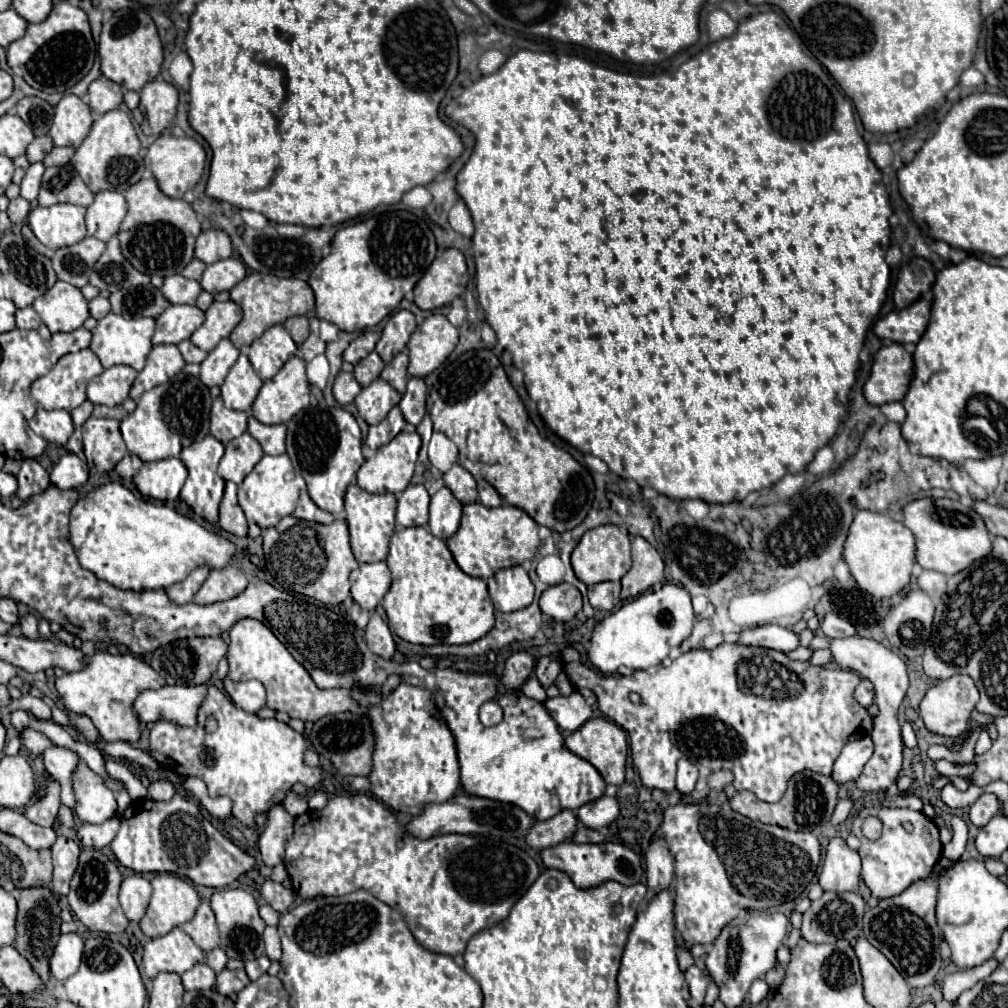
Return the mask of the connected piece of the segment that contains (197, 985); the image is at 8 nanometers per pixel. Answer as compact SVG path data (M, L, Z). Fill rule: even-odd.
M196 964L182 974L182 984L186 990L206 990L216 982L216 972L208 964Z

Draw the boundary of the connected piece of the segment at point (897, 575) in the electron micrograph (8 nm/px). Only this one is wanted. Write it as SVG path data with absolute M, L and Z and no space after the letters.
M858 510L854 514L848 538L842 552L856 584L874 598L898 594L908 582L914 564L914 534L902 524L872 510Z

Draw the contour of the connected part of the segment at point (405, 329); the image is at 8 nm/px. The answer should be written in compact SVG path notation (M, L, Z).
M410 310L394 312L388 318L388 322L382 330L382 336L376 344L376 352L380 354L380 358L384 362L390 362L398 352L402 352L406 348L414 330L416 330L416 320Z

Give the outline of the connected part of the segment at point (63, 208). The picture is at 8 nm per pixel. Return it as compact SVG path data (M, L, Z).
M54 204L48 208L34 206L28 216L28 226L44 246L58 250L86 238L84 214L86 208L76 204Z

